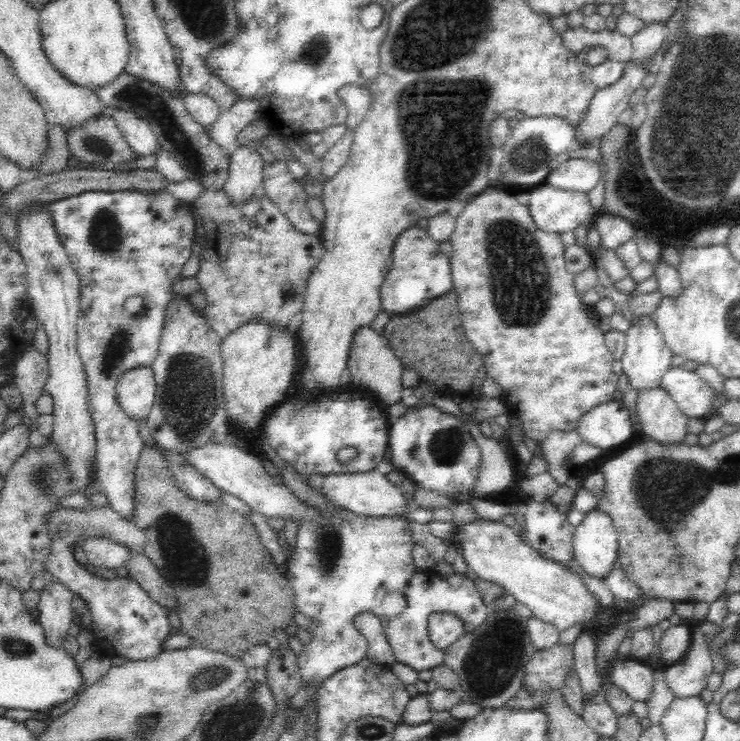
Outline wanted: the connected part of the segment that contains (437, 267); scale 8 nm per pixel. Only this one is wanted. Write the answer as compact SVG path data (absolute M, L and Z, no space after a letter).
M415 224L397 236L393 246L393 263L379 292L382 311L392 316L406 315L406 312L414 312L452 290L451 264L446 254L440 251L440 243L426 229Z

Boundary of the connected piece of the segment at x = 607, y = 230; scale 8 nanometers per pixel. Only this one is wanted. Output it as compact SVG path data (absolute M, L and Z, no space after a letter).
M601 212L594 217L592 226L595 226L600 234L599 244L607 249L616 249L624 242L632 240L636 231L628 219Z

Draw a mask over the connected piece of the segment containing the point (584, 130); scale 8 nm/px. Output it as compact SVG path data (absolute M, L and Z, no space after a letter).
M629 61L624 64L622 76L604 88L597 88L594 96L590 98L590 104L586 108L586 115L581 124L575 128L575 140L580 144L593 144L594 140L602 138L612 127L615 127L620 120L620 114L629 107L629 96L637 89L642 87L642 79L648 74L645 66L633 64Z

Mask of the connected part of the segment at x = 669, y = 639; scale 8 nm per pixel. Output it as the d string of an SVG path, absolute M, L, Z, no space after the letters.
M681 622L678 625L670 625L660 639L660 663L663 667L673 665L680 661L689 651L692 637L692 625Z

